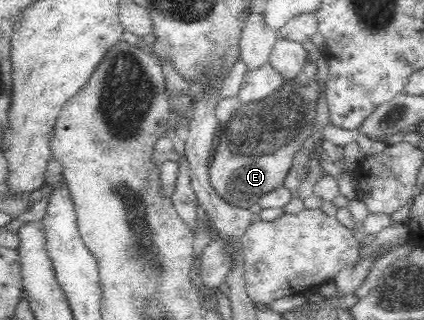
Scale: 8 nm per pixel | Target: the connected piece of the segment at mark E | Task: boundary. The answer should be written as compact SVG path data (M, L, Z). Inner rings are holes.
M313 82L311 86L289 86L284 83L275 94L263 100L242 103L232 118L221 125L208 166L209 183L219 197L239 208L249 209L257 203L261 208L284 208L292 196L282 182L294 155L305 145L305 138L313 134L318 89L323 91L324 85Z

